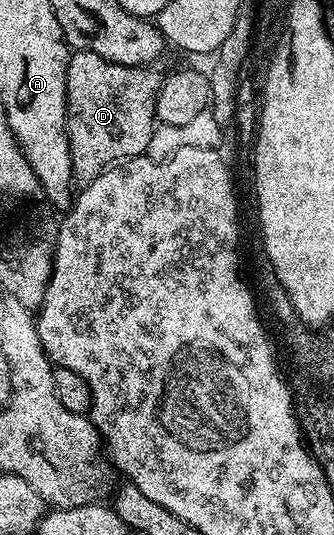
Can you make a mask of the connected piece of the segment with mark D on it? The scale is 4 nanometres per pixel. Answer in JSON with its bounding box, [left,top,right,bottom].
[66,51,163,185]

